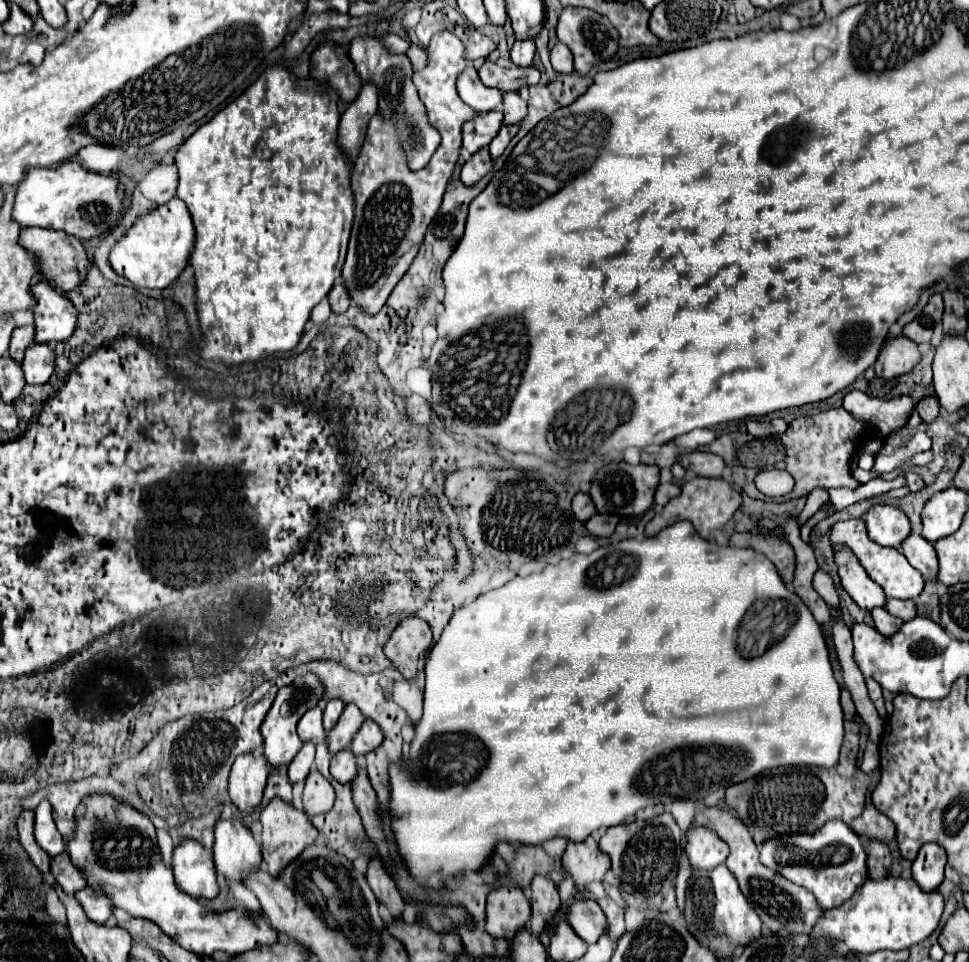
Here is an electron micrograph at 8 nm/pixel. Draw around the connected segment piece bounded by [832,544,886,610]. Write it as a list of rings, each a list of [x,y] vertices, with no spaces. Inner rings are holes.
[[[834,544],[832,548],[834,548],[834,562],[838,568],[838,576],[850,598],[864,610],[884,606],[886,602],[884,590],[866,574],[866,570],[860,566],[852,550],[840,544]]]

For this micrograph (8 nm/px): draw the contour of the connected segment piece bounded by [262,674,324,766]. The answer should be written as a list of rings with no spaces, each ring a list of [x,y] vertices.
[[[300,674],[294,678],[292,684],[282,686],[278,690],[278,696],[262,724],[262,736],[264,736],[264,756],[272,766],[280,766],[280,764],[288,764],[292,762],[292,758],[298,754],[298,750],[302,748],[302,740],[298,738],[296,732],[296,724],[298,720],[312,710],[314,706],[320,704],[320,700],[324,698],[324,684],[316,674]]]

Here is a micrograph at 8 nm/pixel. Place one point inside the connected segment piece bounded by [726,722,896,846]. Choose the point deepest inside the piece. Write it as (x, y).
(800, 800)

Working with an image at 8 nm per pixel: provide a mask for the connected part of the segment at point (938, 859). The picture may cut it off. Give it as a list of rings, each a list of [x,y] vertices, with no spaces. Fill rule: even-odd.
[[[936,842],[924,844],[918,852],[918,858],[912,862],[912,878],[924,892],[934,892],[944,880],[946,868],[946,850]]]

